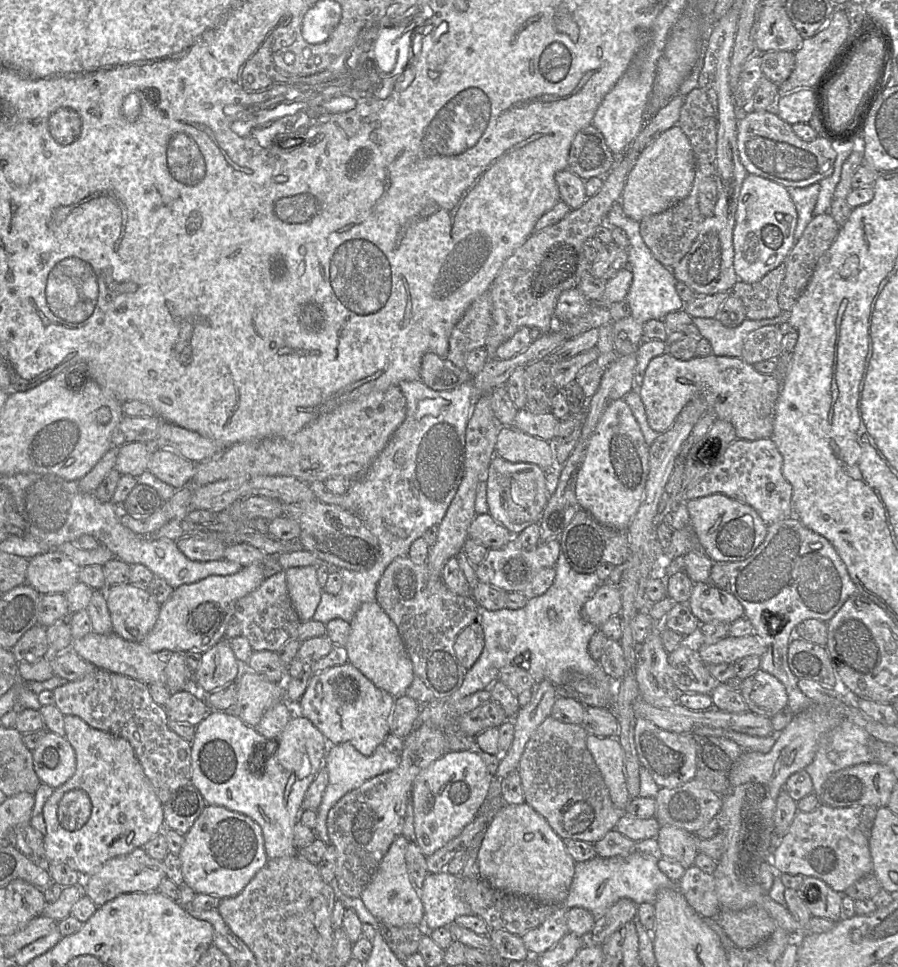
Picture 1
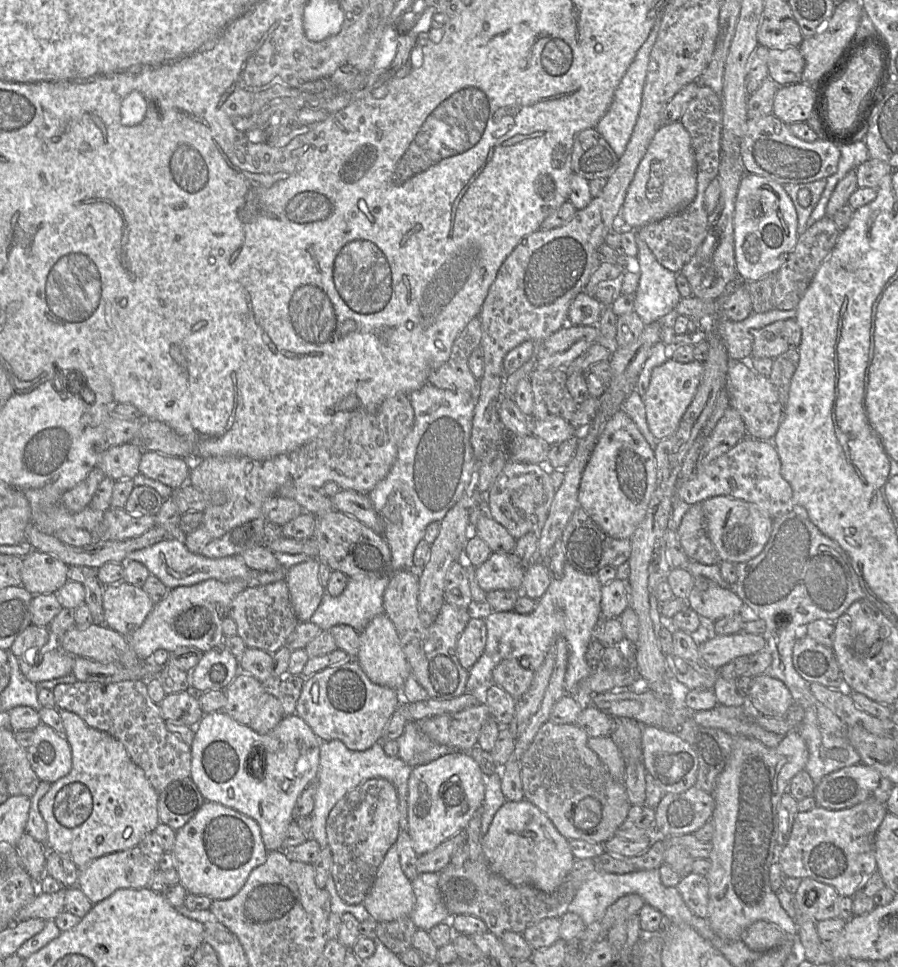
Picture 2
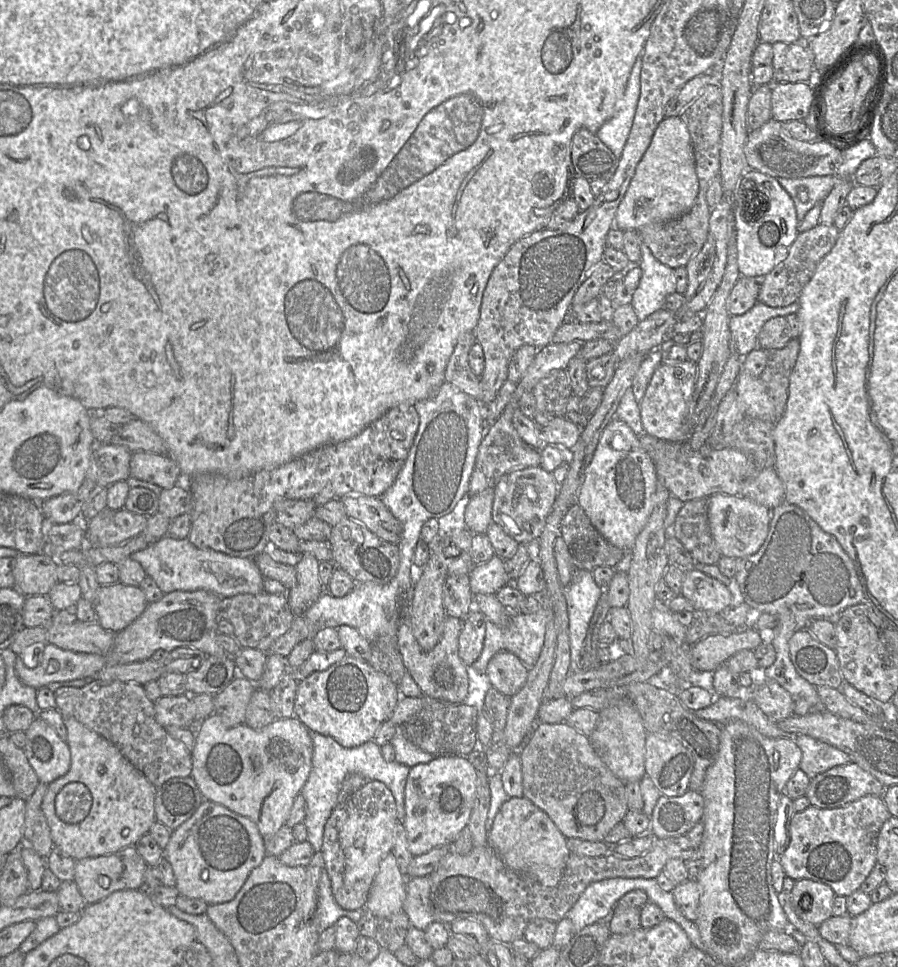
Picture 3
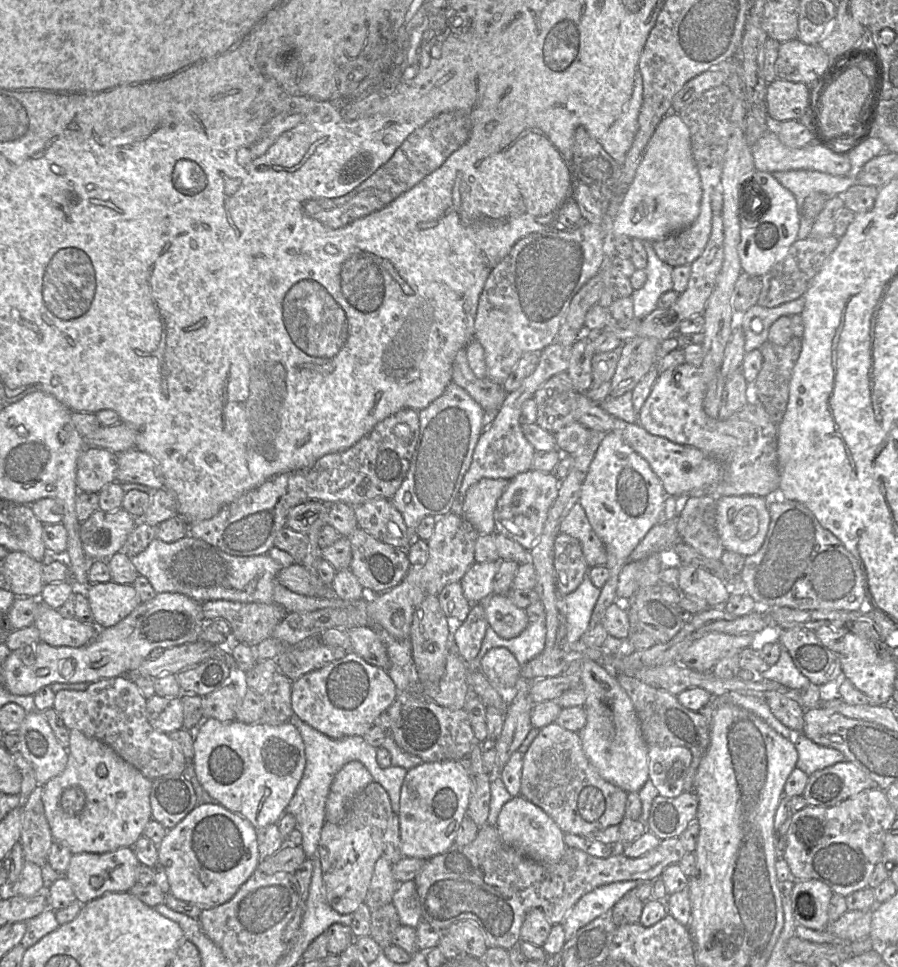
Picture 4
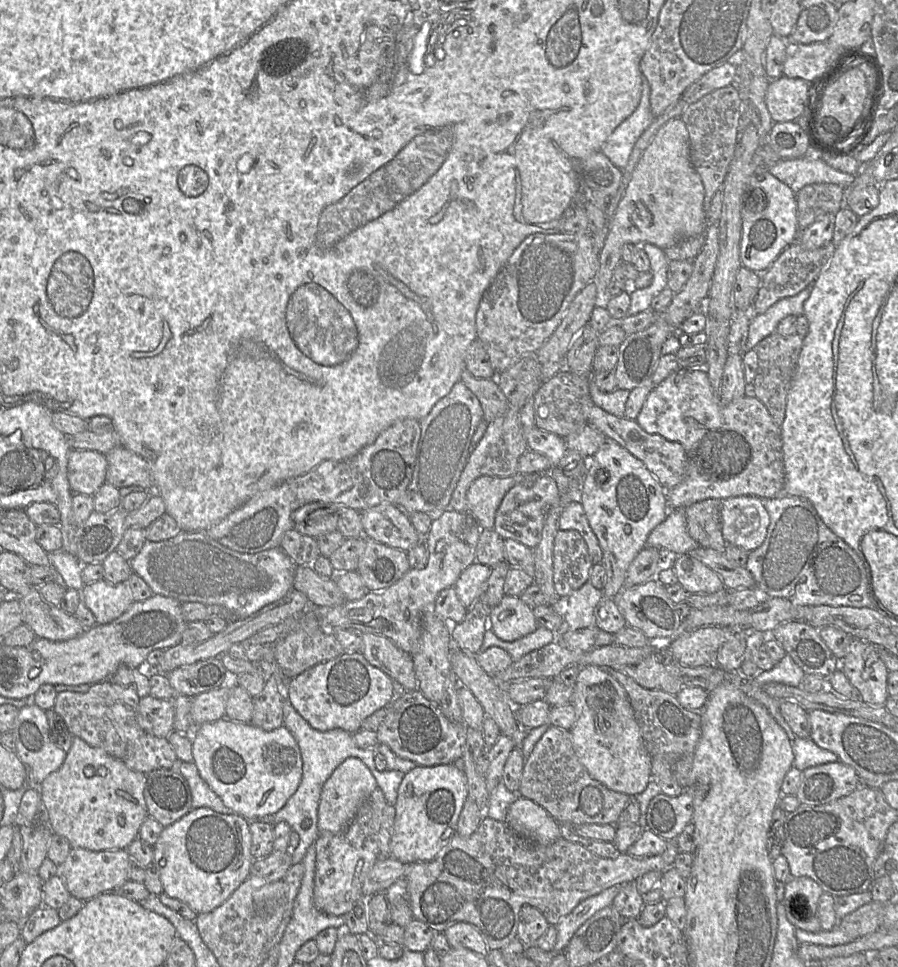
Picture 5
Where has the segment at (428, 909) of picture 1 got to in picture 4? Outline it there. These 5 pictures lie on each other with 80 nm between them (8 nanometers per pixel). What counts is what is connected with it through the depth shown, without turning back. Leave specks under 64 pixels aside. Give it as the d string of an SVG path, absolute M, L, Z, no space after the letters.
M413 880L399 883L392 904L397 910L401 925L415 928L422 921L419 897Z

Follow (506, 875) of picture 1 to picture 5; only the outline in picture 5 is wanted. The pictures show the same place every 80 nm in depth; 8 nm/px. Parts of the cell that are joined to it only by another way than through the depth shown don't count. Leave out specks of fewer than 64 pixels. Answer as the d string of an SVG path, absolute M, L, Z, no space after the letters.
M522 796L510 805L504 823L515 834L542 845L562 837L561 824L540 805Z

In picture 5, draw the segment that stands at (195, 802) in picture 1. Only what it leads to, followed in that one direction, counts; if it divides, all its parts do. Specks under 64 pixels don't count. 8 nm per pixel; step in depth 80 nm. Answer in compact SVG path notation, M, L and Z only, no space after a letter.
M156 769L145 777L144 799L148 816L163 827L173 824L192 809L189 785L177 769Z

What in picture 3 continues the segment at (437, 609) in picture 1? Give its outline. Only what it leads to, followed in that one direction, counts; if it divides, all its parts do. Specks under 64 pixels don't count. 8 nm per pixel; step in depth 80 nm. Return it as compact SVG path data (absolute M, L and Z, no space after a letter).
M410 613L408 618L404 617L403 620L402 617L399 618L397 638L403 664L426 698L451 704L463 704L467 697L468 667L464 665L458 654L458 638L463 628L463 620L447 615L439 642L431 651L425 651L413 635Z

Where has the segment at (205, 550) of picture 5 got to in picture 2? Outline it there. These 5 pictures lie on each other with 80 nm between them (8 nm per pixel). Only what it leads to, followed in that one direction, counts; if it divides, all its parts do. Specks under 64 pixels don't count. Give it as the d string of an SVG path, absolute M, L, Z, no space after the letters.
M174 538L160 541L154 545L136 550L127 555L128 561L136 561L142 563L150 574L156 576L170 590L180 586L192 586L208 579L215 579L221 582L230 582L234 579L245 580L249 586L259 585L255 583L255 573L245 564L240 555L227 556L222 558L208 558L202 555L191 553L181 538Z

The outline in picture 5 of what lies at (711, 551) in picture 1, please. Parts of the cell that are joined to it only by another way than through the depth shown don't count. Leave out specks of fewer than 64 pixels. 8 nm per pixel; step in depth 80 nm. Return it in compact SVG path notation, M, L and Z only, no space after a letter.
M735 496L722 500L721 523L727 544L751 552L764 542L770 517L761 498Z

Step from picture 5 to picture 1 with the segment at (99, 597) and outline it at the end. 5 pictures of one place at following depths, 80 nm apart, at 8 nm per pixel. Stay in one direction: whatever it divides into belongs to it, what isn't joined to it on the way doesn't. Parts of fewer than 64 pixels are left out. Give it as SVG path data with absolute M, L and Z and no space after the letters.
M130 583L108 586L106 602L113 632L135 643L141 643L152 630L161 606L146 589Z

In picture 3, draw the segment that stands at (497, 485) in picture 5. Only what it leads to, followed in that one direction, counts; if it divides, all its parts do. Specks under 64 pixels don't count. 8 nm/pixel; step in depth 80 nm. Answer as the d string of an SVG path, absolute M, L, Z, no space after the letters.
M487 488L469 498L464 511L464 522L473 534L485 534L492 522L494 489Z

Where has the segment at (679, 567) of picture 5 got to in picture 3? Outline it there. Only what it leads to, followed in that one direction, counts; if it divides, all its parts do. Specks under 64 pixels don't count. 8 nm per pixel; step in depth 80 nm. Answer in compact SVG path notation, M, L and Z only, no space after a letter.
M694 568L685 570L681 594L696 611L720 614L734 602L734 595L728 587Z

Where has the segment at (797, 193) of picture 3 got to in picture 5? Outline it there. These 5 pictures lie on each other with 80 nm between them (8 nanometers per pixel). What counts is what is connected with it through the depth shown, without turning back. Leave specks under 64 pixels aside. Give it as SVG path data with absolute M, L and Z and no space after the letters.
M817 157L779 159L768 168L768 172L789 186L795 194L813 183L833 183L846 188L856 176L836 170Z

